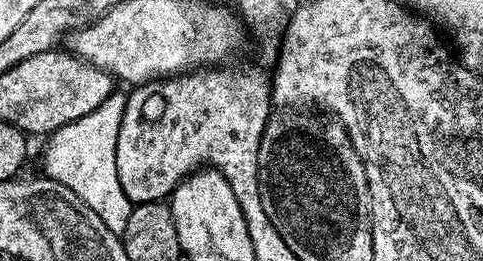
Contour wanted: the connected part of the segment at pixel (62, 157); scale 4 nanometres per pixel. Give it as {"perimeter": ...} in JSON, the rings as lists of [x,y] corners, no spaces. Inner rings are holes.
{"perimeter":[[[114,90],[94,112],[63,125],[47,137],[42,162],[45,175],[70,188],[101,217],[112,232],[123,235],[133,203],[122,190],[117,172],[117,140],[128,94]]]}

